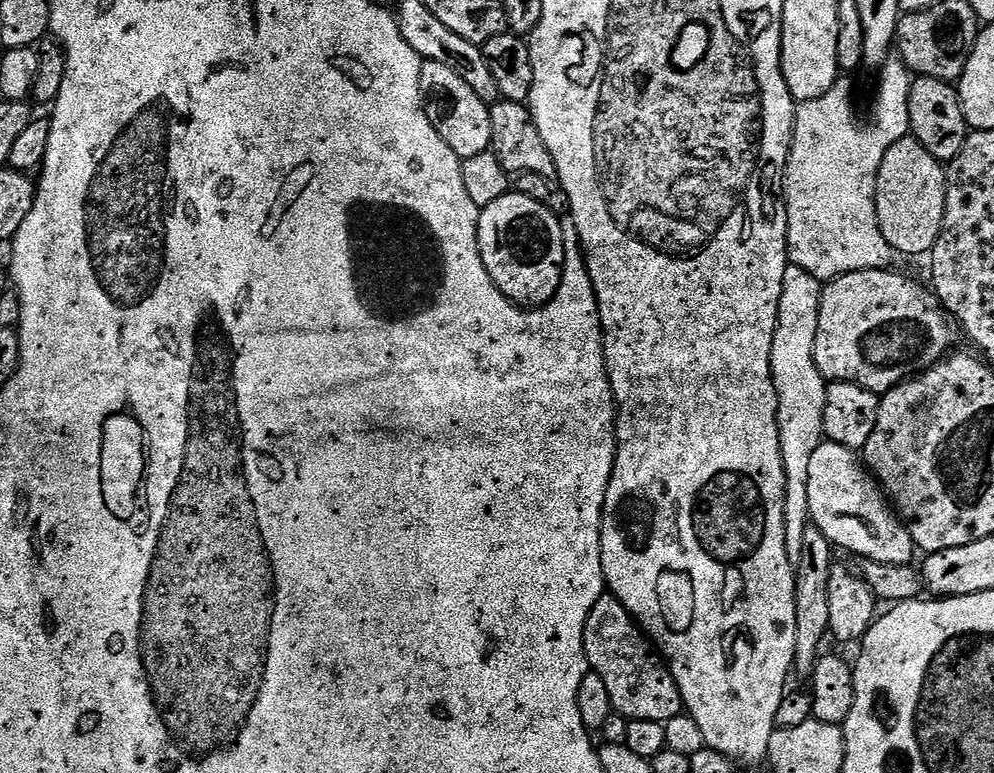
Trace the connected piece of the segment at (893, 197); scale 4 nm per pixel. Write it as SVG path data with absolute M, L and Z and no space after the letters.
M909 134L886 150L882 166L878 166L876 209L882 238L890 242L893 253L920 256L923 252L924 255L931 253L932 247L939 244L947 185L945 165L936 160L915 136Z

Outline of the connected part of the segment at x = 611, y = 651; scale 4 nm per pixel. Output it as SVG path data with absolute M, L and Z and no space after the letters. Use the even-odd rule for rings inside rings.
M605 594L594 602L590 618L586 618L584 653L589 669L606 682L615 715L627 721L649 720L665 724L685 711L684 700L667 660L616 596Z

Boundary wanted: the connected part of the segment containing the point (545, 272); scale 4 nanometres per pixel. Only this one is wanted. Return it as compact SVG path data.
M509 190L498 202L480 210L478 246L482 262L494 278L494 286L521 308L541 308L560 294L562 274L566 271L566 228L542 202Z

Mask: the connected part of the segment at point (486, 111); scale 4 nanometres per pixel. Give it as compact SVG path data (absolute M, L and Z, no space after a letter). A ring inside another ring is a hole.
M425 60L420 65L420 89L424 91L424 108L428 111L430 122L438 134L442 134L442 142L458 154L461 161L474 158L474 154L482 154L492 147L492 123L490 122L490 107L470 90L470 85L450 66L442 62Z

